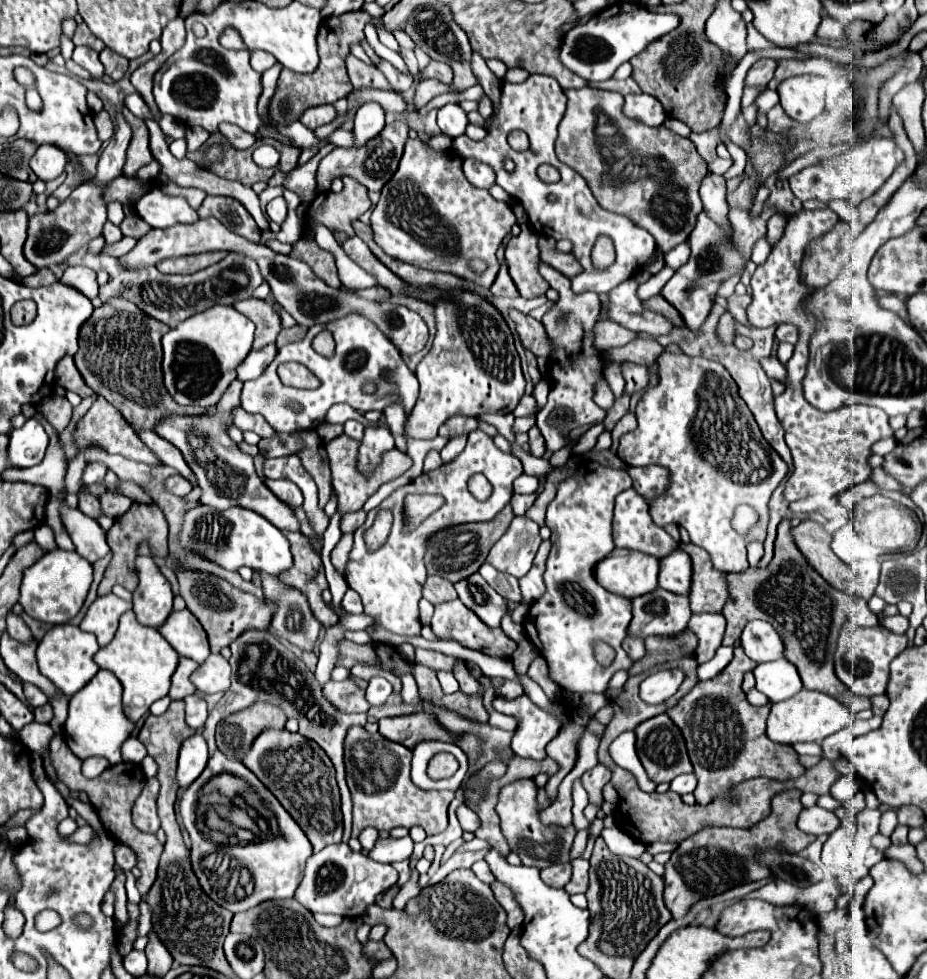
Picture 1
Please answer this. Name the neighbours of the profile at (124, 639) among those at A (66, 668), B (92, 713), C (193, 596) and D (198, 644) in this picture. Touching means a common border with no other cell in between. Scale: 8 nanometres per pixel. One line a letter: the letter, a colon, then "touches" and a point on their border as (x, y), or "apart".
A: touches (94, 659)
B: touches (121, 693)
C: apart
D: touches (168, 642)

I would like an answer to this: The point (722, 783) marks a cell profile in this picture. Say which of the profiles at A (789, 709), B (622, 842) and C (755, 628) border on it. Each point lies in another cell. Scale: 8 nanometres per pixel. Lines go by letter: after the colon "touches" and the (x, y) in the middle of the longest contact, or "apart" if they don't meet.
A: touches (768, 736)
B: apart
C: touches (748, 656)

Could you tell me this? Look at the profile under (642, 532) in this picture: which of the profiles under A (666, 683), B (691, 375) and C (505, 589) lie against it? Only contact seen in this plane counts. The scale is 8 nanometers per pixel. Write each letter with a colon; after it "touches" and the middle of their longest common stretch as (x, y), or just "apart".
A: apart
B: touches (652, 519)
C: apart

